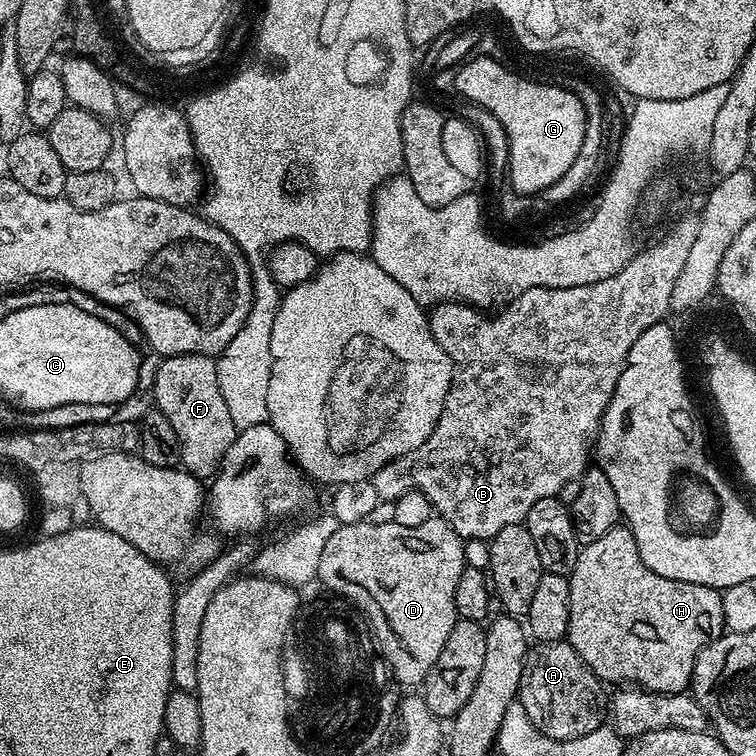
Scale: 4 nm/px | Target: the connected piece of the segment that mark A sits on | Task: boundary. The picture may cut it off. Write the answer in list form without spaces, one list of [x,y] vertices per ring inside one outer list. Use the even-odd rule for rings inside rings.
[[[567,642],[555,644],[533,643],[528,649],[520,679],[519,702],[525,707],[530,722],[542,736],[552,739],[573,740],[590,734],[606,724],[605,685],[582,662],[582,658]]]

